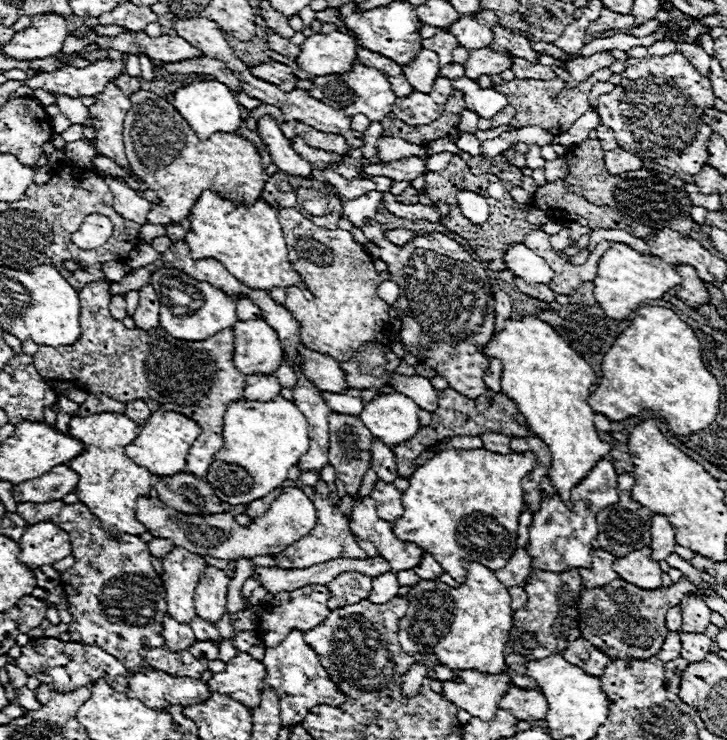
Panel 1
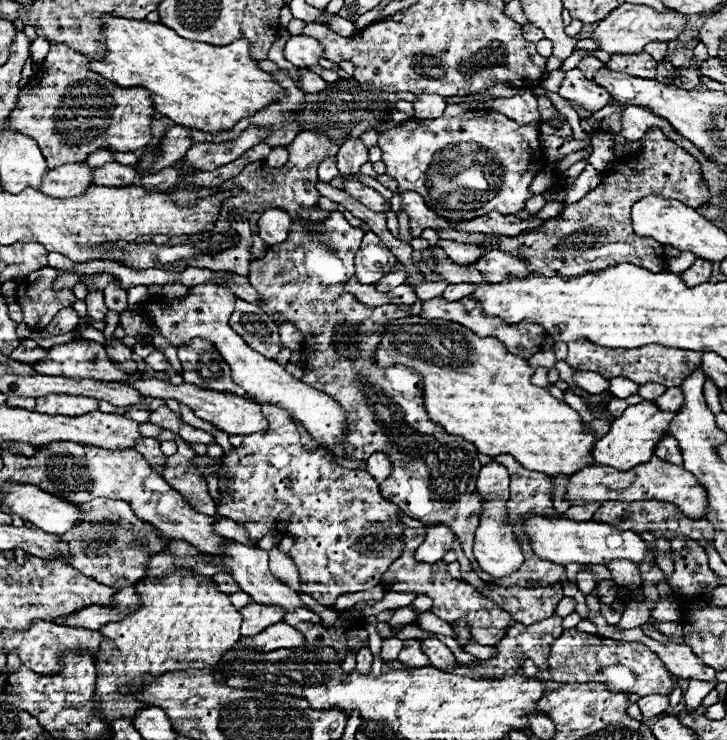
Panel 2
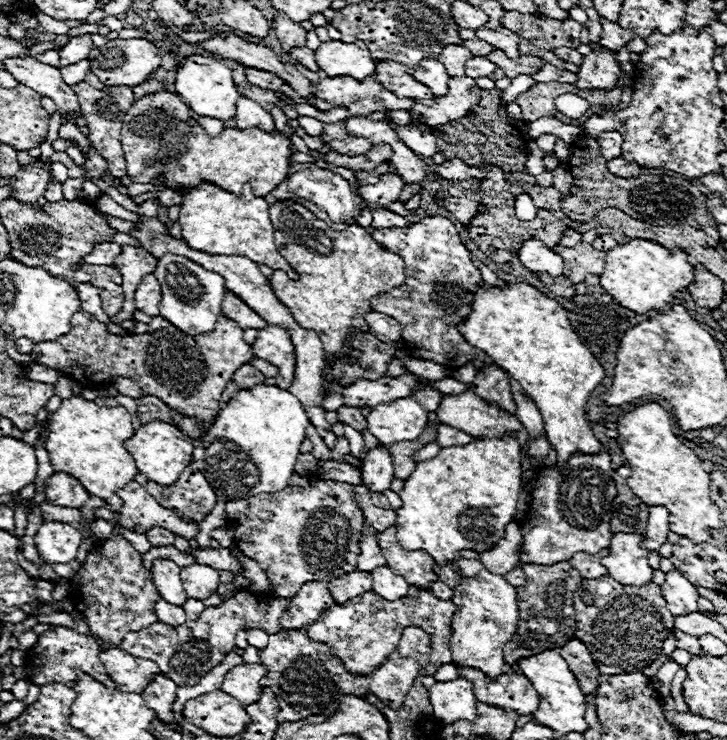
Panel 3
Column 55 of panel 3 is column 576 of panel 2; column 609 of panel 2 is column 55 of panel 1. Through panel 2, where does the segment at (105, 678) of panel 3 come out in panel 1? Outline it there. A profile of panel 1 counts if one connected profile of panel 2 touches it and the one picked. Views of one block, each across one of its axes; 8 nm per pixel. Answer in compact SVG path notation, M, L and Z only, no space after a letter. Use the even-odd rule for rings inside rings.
M30 638L26 646L22 646L22 656L14 660L18 668L26 672L26 676L32 676L40 682L50 684L58 692L72 692L78 686L88 686L96 682L98 678L104 678L112 688L118 692L128 690L128 670L120 660L106 654L98 646L90 644L78 644L78 642L60 642L58 638Z

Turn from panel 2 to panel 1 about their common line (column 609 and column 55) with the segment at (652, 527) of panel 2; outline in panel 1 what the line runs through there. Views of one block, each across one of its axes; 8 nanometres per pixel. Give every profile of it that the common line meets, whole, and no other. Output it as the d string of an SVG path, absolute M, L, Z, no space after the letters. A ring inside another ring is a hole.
M20 502L16 512L24 516L28 524L52 520L72 536L72 556L76 558L76 564L62 574L62 588L72 614L72 640L96 644L98 648L104 648L104 652L112 652L112 656L116 656L128 670L140 670L140 650L164 646L162 618L166 614L166 592L162 578L148 560L148 544L138 536L130 536L130 542L114 538L112 532L100 528L96 516L82 502Z

